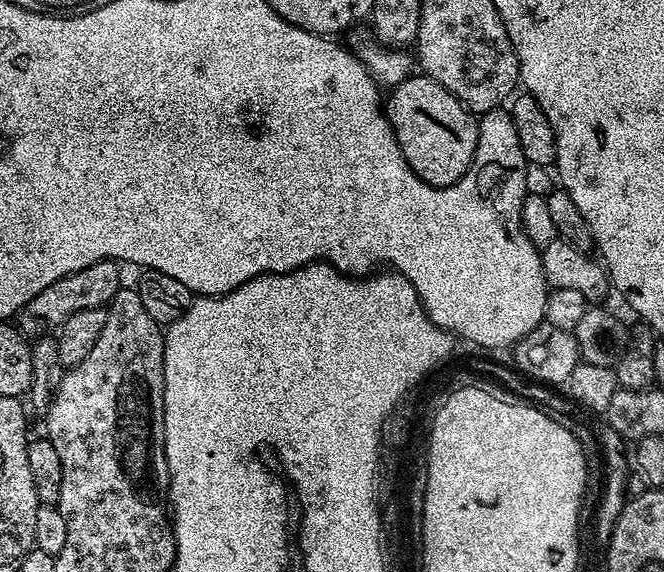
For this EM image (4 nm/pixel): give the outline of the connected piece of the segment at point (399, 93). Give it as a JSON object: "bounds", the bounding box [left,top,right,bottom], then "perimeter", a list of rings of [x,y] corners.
{"bounds":[386,74,480,188],"perimeter":[[[413,74],[391,89],[386,100],[386,115],[398,138],[398,146],[414,174],[435,188],[458,182],[472,165],[478,146],[480,125],[477,117],[450,90],[426,74]]]}

